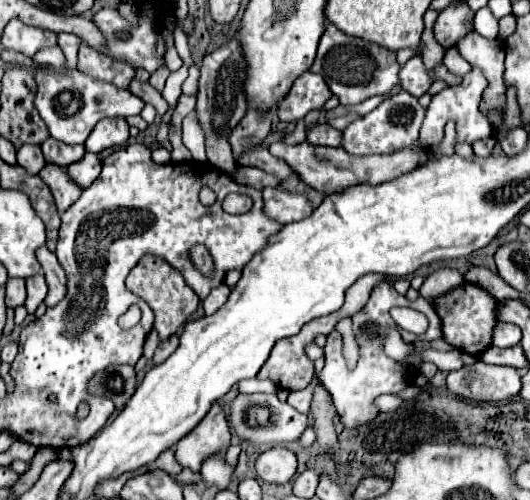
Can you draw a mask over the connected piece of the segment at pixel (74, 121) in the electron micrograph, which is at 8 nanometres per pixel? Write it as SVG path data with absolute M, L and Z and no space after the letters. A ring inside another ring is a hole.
M57 34L57 46L65 54L65 66L43 66L35 72L37 82L37 94L35 94L35 108L39 110L43 122L49 128L49 134L65 144L85 144L89 132L95 128L95 124L101 118L107 116L135 116L141 114L145 102L137 96L133 96L125 88L117 88L109 82L97 80L93 76L87 76L77 70L77 50L79 50L81 38L69 36L69 34Z

